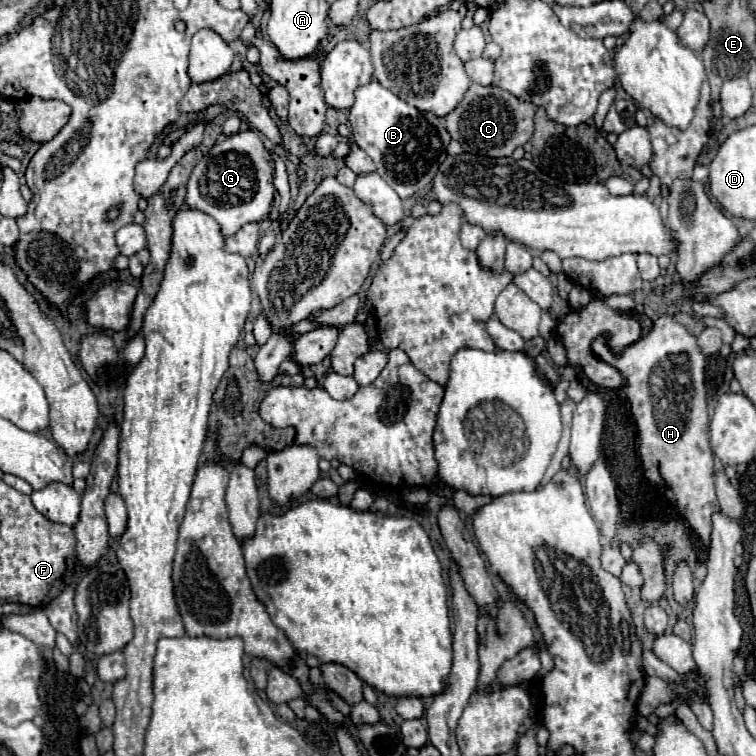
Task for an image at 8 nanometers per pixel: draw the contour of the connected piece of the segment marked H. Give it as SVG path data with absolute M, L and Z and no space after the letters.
M662 316L656 320L648 336L626 346L618 356L606 340L604 334L598 336L592 350L626 380L626 396L640 434L644 476L674 502L700 542L708 546L710 518L714 510L720 510L720 504L714 490L714 454L708 444L708 404L704 386L706 358L698 350L696 336L674 322L672 316Z

